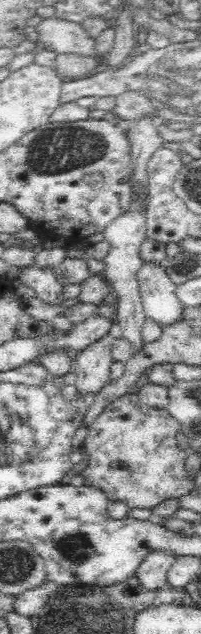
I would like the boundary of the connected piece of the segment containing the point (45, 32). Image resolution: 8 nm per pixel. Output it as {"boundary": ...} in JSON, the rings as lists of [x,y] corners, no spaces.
{"boundary":[[[52,17],[43,19],[36,26],[36,32],[39,34],[38,41],[43,42],[49,51],[99,57],[95,51],[95,40],[87,36],[80,24]]]}

